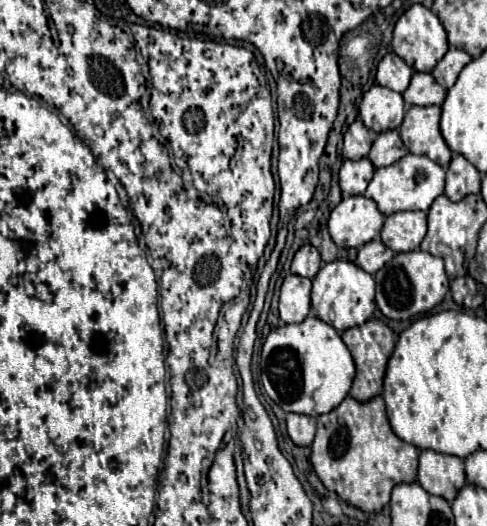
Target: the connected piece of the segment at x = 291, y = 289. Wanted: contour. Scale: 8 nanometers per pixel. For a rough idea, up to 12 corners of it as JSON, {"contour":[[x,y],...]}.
{"contour":[[288,275],[280,289],[280,321],[310,315],[312,283]]}

